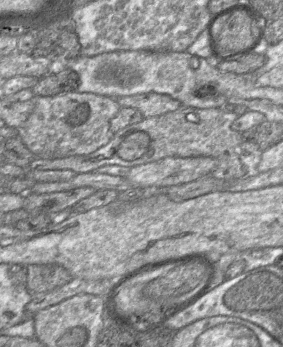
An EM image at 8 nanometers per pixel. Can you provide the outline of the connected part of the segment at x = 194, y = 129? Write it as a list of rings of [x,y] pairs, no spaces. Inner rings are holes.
[[[182,106],[178,110],[160,116],[146,117],[138,123],[126,126],[114,133],[106,145],[90,154],[55,159],[34,158],[28,168],[73,170],[78,174],[93,172],[105,165],[132,168],[165,157],[209,156],[217,161],[217,167],[211,175],[231,182],[246,176],[246,169],[237,155],[237,147],[243,142],[243,137],[231,127],[237,118],[236,113],[226,112],[220,108]]]

